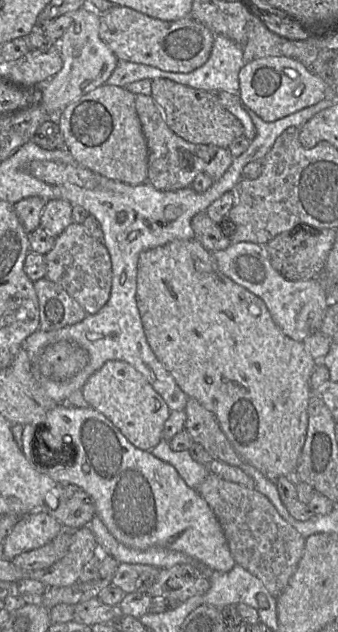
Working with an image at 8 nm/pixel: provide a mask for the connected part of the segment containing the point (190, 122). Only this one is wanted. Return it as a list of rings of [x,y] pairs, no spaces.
[[[157,78],[151,81],[150,95],[162,110],[168,127],[189,143],[228,148],[236,138],[243,136],[241,122],[221,106],[214,92]]]

